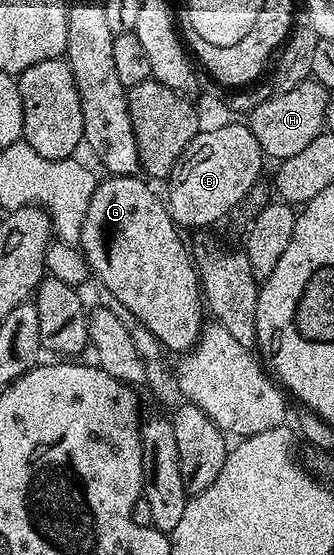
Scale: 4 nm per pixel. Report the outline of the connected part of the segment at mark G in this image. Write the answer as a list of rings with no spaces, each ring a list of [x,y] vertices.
[[[137,175],[106,176],[91,197],[90,207],[83,219],[79,248],[92,274],[105,284],[106,291],[122,305],[120,308],[134,322],[140,323],[151,335],[157,337],[168,352],[170,349],[176,355],[184,355],[196,344],[203,328],[201,283],[187,241],[185,245],[184,239],[177,234],[180,233],[179,227],[169,213],[168,204],[162,198],[160,201],[144,183]]]

